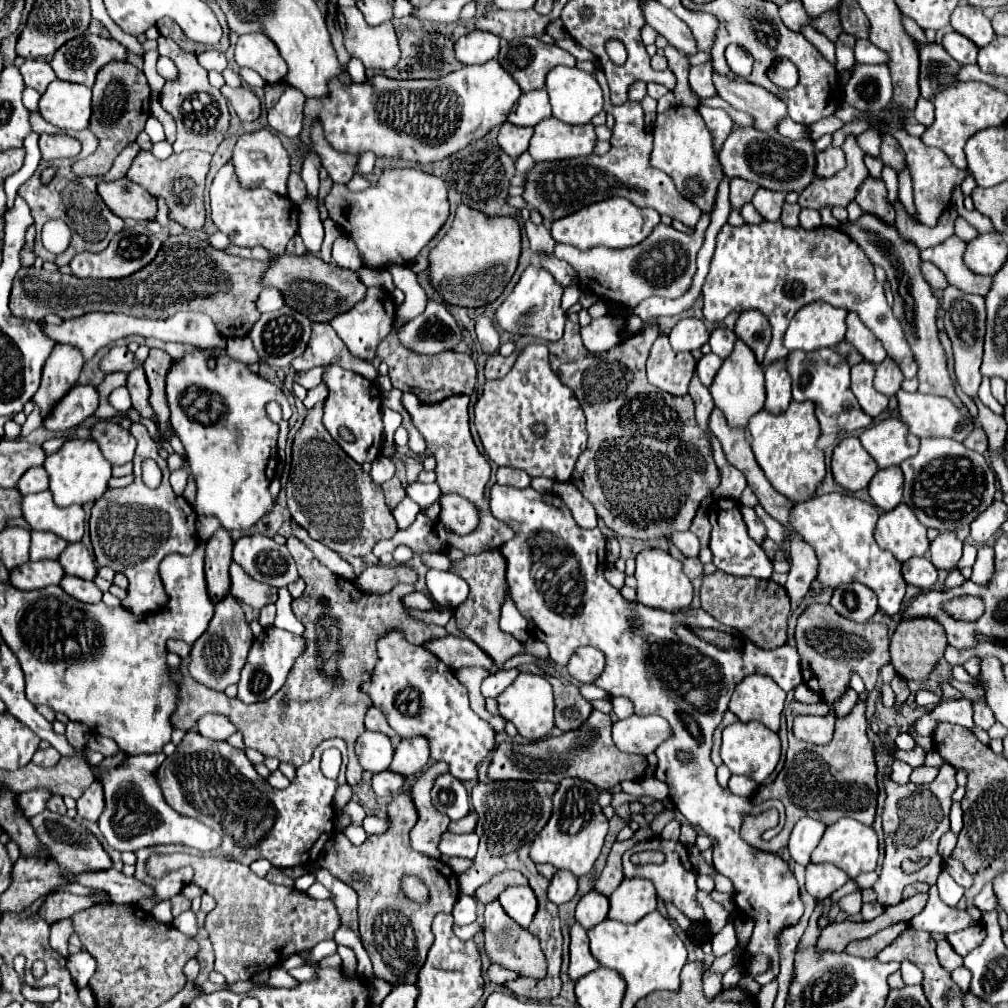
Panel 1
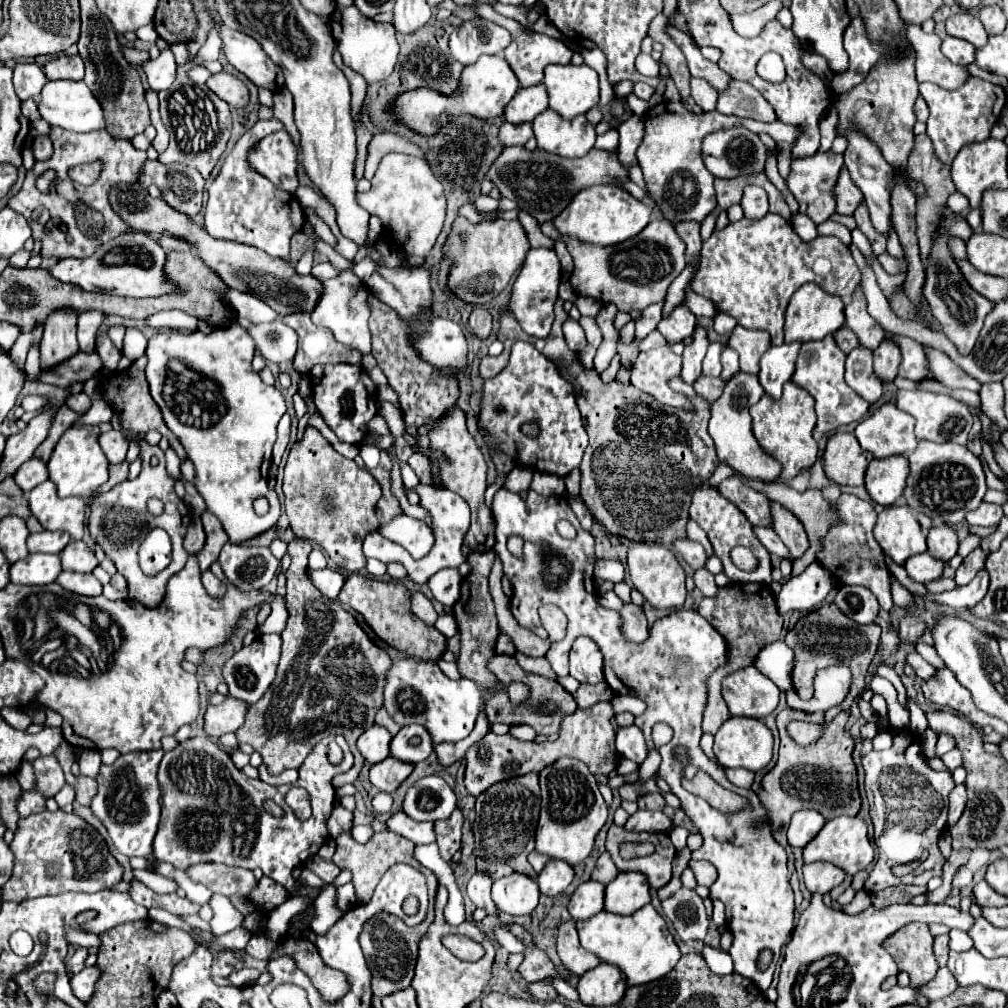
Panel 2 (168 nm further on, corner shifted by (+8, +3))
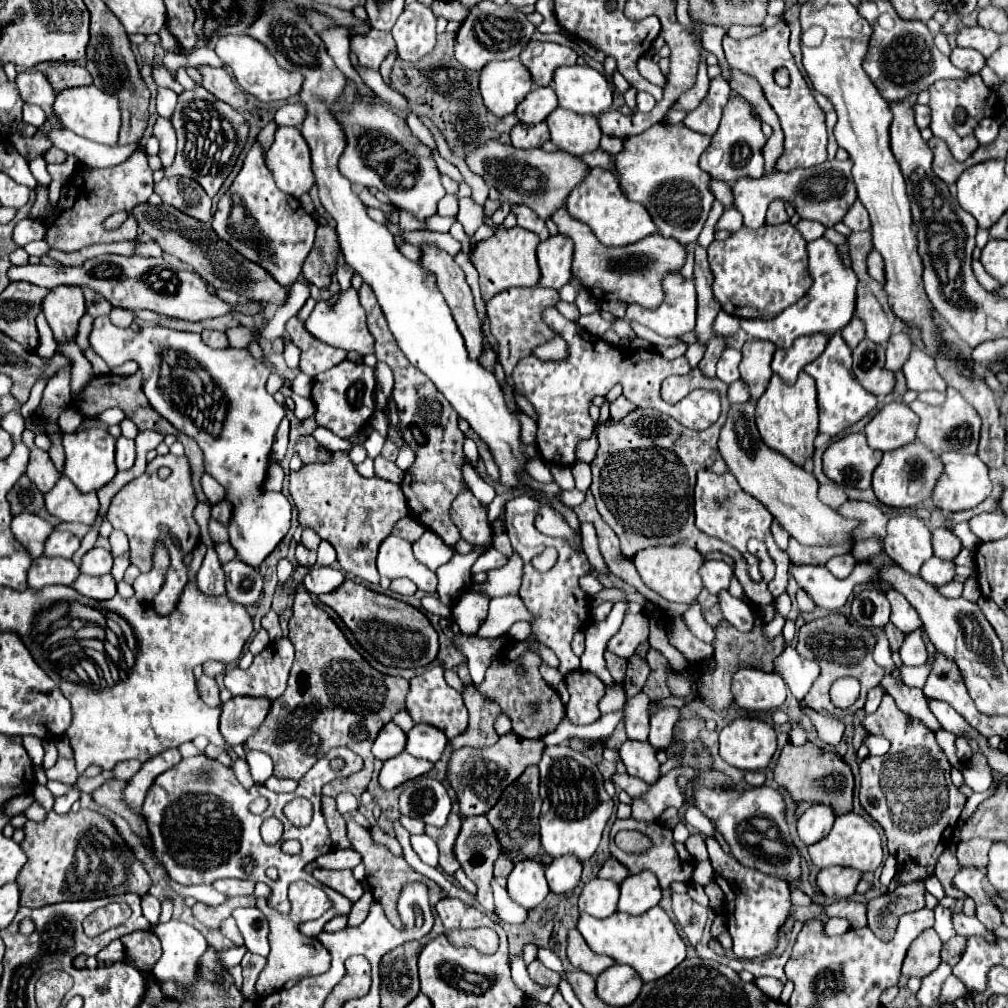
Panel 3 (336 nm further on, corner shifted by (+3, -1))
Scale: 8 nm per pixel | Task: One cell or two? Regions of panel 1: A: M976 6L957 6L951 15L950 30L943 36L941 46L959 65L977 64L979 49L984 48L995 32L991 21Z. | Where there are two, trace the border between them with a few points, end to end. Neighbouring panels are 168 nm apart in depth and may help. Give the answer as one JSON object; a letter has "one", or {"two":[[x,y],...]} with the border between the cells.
{"A":{"two":[[950,30],[955,30],[968,38],[978,49]]}}

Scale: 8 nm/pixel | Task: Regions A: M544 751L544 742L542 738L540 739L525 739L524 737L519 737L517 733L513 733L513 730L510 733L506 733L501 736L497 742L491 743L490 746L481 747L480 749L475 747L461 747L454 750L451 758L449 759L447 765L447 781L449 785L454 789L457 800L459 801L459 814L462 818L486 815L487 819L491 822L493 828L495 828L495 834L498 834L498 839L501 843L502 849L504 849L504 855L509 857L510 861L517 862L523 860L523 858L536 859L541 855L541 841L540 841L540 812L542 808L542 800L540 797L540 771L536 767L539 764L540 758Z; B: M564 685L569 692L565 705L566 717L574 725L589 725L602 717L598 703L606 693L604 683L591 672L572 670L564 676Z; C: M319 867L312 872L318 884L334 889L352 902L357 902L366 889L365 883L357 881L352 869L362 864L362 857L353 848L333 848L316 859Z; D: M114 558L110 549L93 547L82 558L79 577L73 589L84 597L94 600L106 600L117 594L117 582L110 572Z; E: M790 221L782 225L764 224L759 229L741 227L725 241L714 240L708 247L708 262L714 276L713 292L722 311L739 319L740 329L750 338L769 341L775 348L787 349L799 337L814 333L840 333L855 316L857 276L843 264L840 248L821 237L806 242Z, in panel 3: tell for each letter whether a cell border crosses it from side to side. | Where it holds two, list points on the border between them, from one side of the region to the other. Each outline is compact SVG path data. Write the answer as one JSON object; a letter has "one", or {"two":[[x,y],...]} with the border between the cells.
{"A":{"two":[[535,765],[530,764],[515,778],[502,791],[498,800],[486,814]]},"B":"one","C":{"two":[[319,867],[331,870],[345,868],[351,870]]},"D":{"two":[[80,573],[91,575],[109,574]]},"E":{"two":[[807,242],[807,272],[811,283],[804,294],[768,320],[739,319]]}}

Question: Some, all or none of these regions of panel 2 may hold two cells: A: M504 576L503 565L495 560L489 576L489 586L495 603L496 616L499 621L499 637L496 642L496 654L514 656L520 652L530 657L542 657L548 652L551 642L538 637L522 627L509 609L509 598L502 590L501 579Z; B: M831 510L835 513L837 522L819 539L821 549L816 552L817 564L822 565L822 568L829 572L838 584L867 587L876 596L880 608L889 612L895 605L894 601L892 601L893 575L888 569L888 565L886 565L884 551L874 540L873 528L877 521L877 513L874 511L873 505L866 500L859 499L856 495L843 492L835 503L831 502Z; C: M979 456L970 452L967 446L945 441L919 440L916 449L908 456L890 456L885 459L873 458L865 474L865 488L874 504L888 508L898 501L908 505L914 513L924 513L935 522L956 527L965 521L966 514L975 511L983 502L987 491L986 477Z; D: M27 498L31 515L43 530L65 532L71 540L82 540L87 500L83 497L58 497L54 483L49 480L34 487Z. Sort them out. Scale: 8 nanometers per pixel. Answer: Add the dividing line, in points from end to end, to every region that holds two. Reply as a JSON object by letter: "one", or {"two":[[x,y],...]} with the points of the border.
{"A":{"two":[[499,630],[503,630],[509,636],[517,651]]},"B":"one","C":{"two":[[907,456],[908,472],[902,494],[899,498],[900,500]]},"D":"one"}

